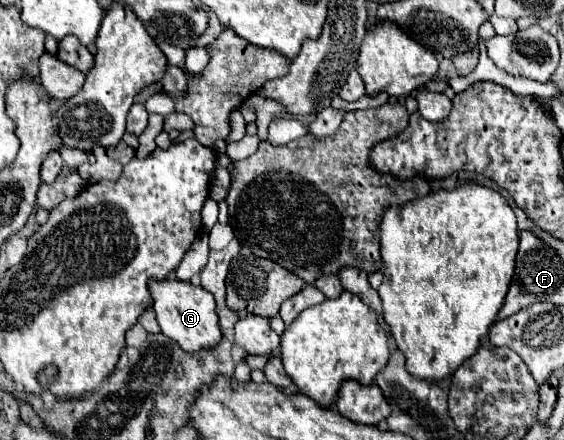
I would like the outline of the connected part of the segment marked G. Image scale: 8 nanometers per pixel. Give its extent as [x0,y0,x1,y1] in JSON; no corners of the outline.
[151,279,223,353]

